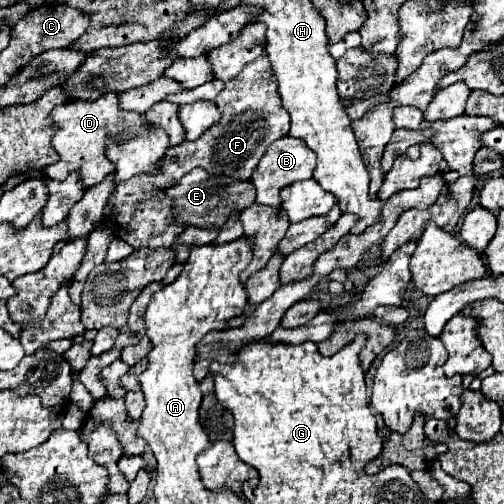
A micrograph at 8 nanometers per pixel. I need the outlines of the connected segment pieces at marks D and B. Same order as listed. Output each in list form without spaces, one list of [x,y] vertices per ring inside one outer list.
[[[108,94],[98,98],[96,102],[88,100],[72,100],[66,104],[56,106],[50,112],[50,120],[54,122],[54,134],[52,134],[52,146],[60,154],[60,160],[44,170],[48,178],[64,180],[68,174],[78,172],[80,182],[90,188],[98,182],[102,182],[108,174],[114,172],[112,162],[106,158],[106,142],[108,138],[114,140],[128,140],[134,136],[144,136],[150,132],[150,124],[146,124],[146,118],[138,112],[122,110],[118,106],[120,94]]]
[[[282,136],[276,142],[272,142],[260,160],[258,168],[252,174],[252,182],[254,182],[254,188],[256,188],[256,202],[266,204],[266,206],[274,206],[274,208],[280,206],[278,192],[292,182],[312,178],[314,162],[316,162],[314,152],[310,148],[306,148],[304,142],[298,142],[298,138]]]

